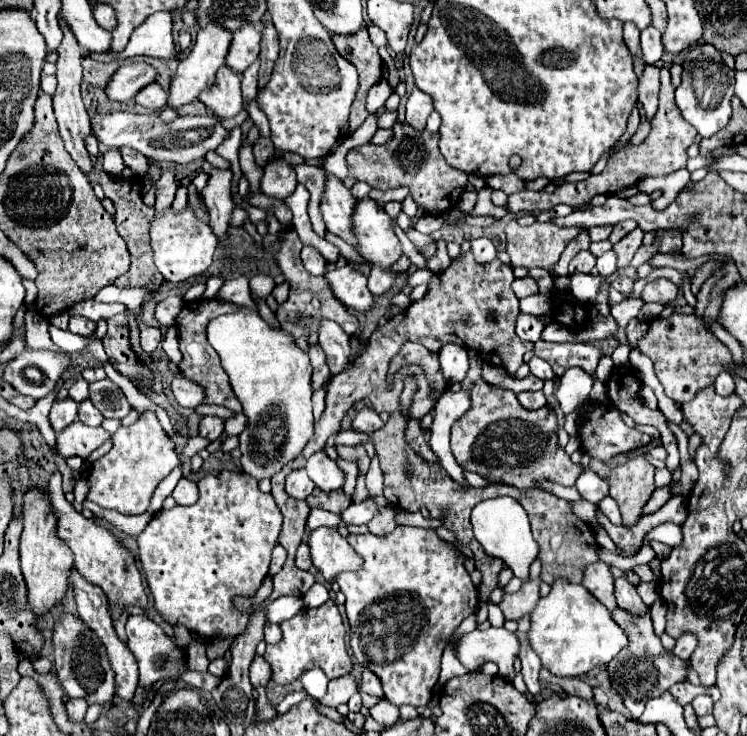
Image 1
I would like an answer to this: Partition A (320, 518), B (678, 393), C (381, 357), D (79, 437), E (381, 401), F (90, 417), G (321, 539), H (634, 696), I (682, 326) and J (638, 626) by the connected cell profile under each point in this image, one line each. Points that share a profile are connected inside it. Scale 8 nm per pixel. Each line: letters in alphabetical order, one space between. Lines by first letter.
A
B I
C E
D
F
G
H J

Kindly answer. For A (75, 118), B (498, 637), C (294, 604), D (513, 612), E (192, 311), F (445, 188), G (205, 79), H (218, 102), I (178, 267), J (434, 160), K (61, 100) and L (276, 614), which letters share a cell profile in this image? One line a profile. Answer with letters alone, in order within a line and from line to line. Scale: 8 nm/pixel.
A K
B
C L
D
E
F J
G
H
I

